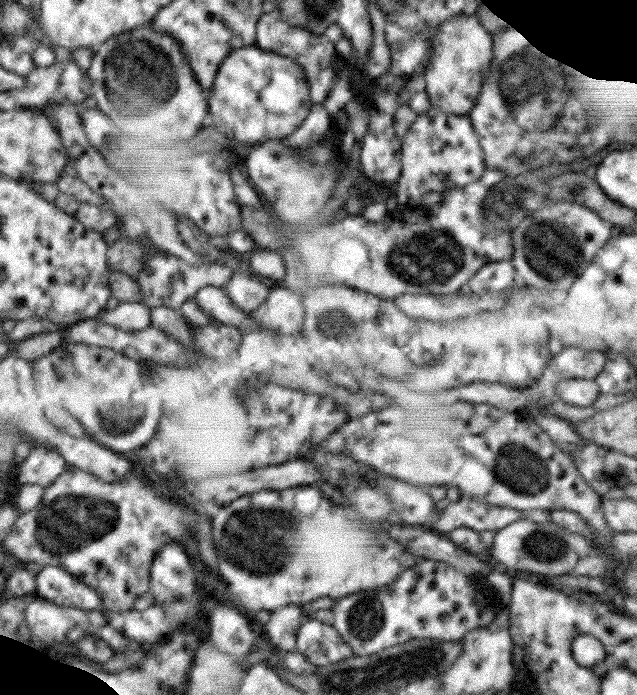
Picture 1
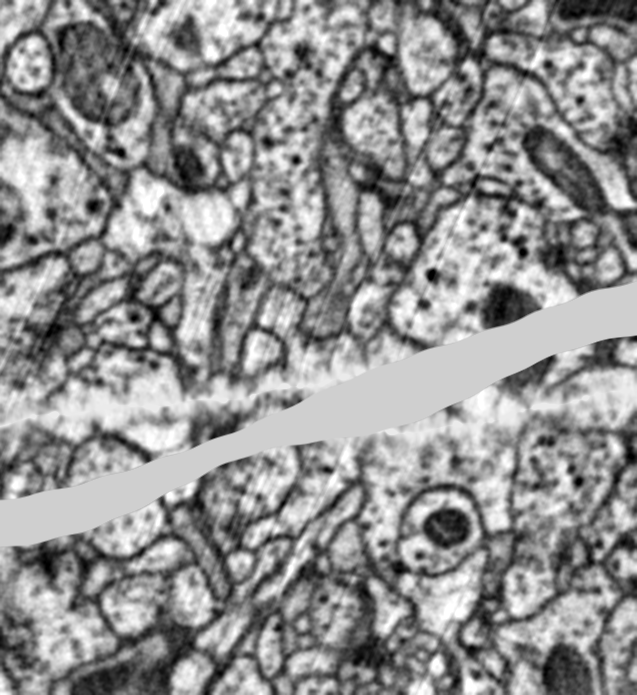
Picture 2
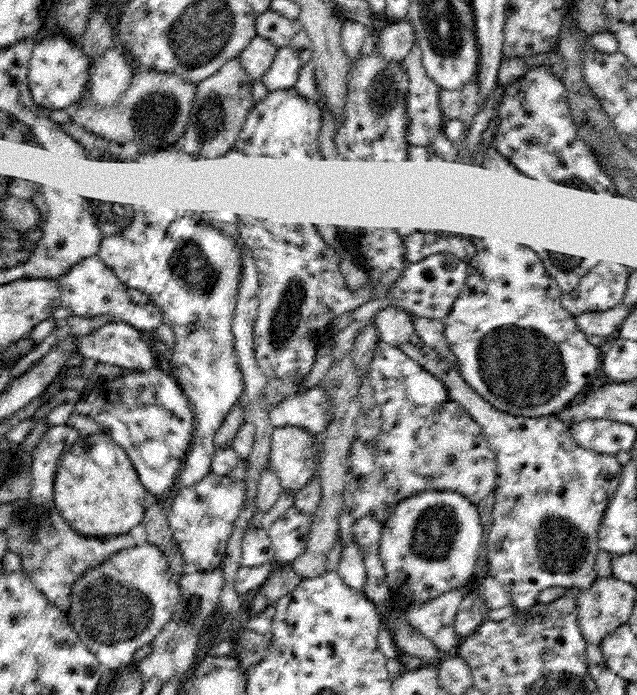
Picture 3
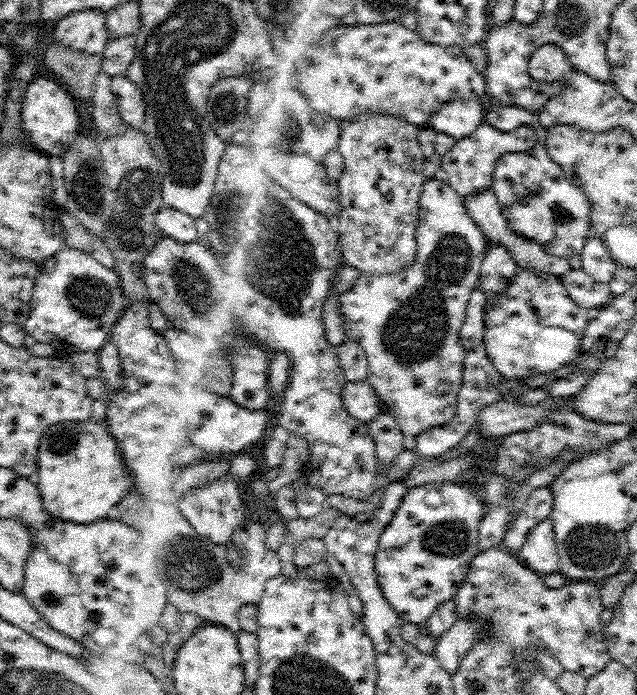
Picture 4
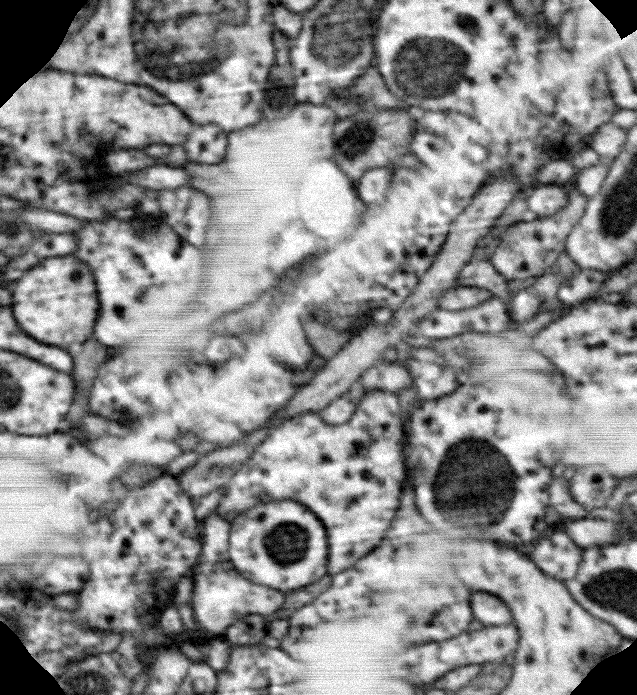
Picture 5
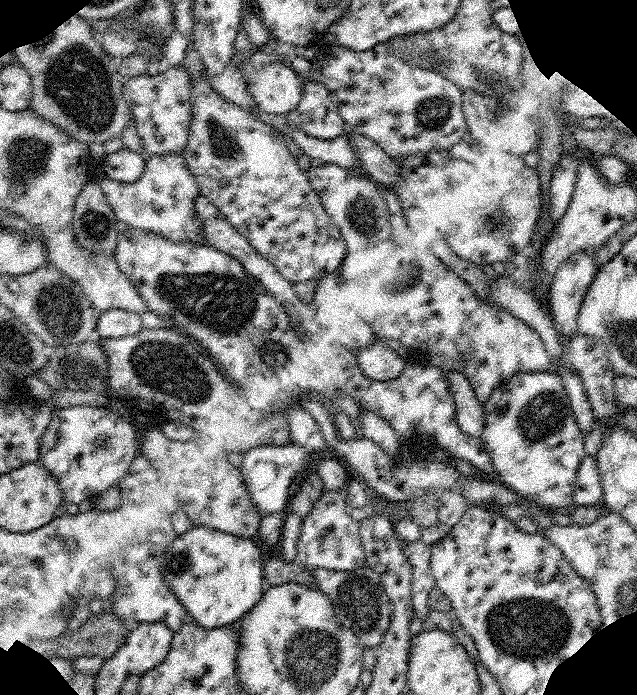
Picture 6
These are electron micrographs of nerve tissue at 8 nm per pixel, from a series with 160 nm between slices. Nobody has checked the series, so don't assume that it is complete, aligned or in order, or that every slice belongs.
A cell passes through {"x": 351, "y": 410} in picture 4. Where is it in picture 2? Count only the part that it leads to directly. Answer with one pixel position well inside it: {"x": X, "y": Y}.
{"x": 259, "y": 349}

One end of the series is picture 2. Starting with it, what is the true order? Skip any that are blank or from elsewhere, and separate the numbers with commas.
2, 5, 3, 1, 6, 4

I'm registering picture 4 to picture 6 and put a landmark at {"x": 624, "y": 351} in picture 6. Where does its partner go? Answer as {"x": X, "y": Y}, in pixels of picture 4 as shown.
{"x": 552, "y": 527}

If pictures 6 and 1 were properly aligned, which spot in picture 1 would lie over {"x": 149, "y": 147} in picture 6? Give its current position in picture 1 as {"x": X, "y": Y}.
{"x": 581, "y": 425}

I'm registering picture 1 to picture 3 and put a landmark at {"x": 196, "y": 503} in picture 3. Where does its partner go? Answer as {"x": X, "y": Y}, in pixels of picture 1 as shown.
{"x": 221, "y": 196}

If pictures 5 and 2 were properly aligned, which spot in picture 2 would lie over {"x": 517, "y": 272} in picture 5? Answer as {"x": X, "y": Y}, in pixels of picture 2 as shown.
{"x": 389, "y": 145}

